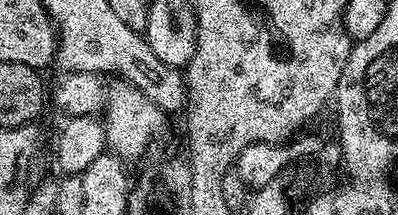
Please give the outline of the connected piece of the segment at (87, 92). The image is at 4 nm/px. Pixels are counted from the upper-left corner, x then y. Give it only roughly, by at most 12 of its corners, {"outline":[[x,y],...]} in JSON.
{"outline":[[66,72],[51,92],[66,117],[105,108],[105,142],[139,159],[167,113],[126,80]]}

